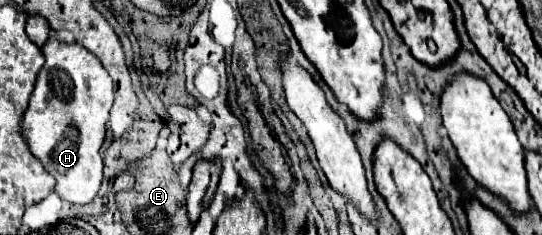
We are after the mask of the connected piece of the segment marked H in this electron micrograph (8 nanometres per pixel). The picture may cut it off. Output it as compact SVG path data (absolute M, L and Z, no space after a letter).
M49 38L41 52L45 64L21 118L21 134L31 154L55 178L55 194L73 204L89 204L103 178L101 146L113 106L113 82L103 64L77 42L65 44Z

